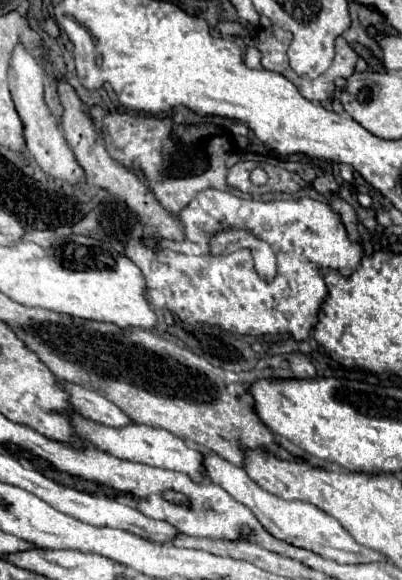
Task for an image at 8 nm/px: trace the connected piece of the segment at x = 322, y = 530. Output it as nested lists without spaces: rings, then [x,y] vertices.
[[[209,452],[203,460],[203,466],[205,466],[205,476],[213,484],[227,490],[237,502],[245,504],[259,518],[259,522],[265,526],[265,530],[269,534],[273,534],[275,538],[285,540],[285,542],[289,542],[293,546],[299,546],[299,548],[307,548],[315,554],[321,554],[327,560],[333,560],[333,562],[339,562],[339,564],[359,564],[359,562],[367,564],[367,562],[383,562],[385,560],[383,554],[357,544],[353,540],[353,536],[335,518],[331,518],[323,510],[319,510],[317,506],[313,506],[309,502],[299,502],[299,500],[289,502],[289,500],[283,500],[283,498],[277,498],[277,496],[269,494],[261,486],[257,486],[247,476],[247,472],[243,468],[223,460],[221,456]]]

